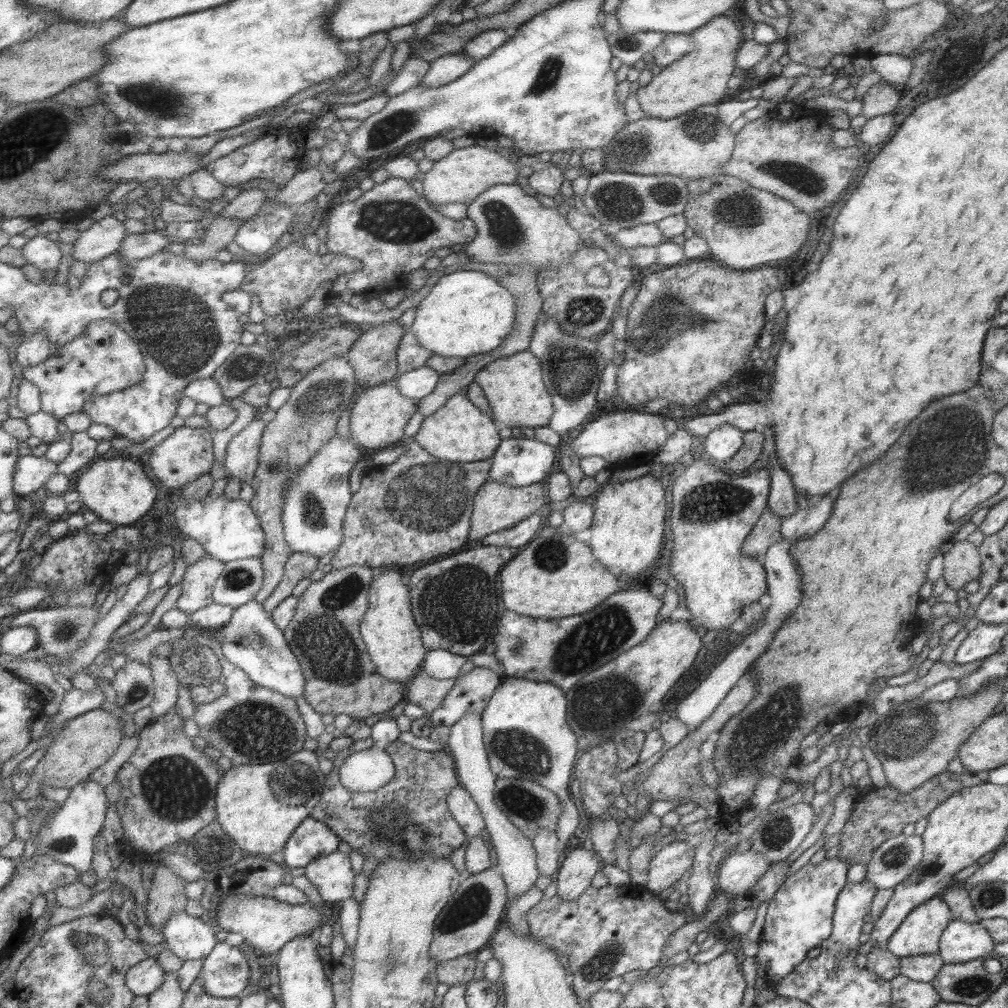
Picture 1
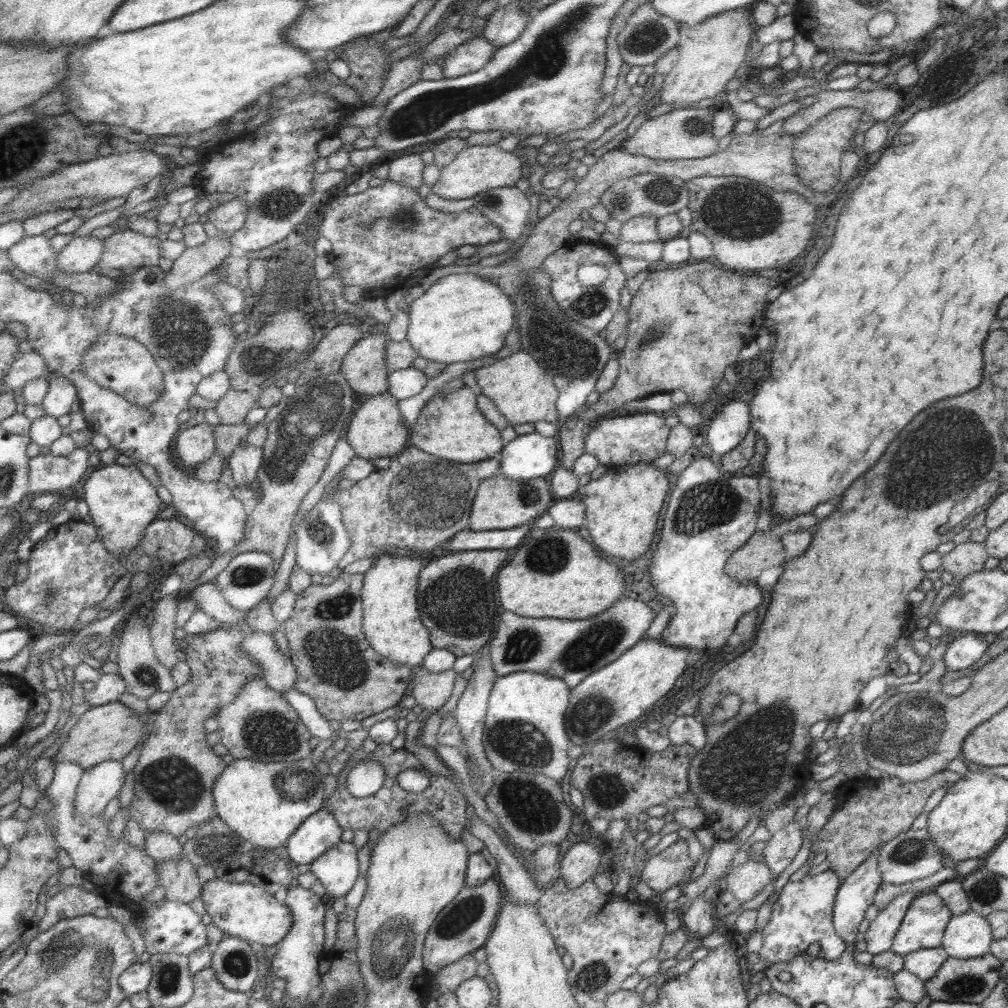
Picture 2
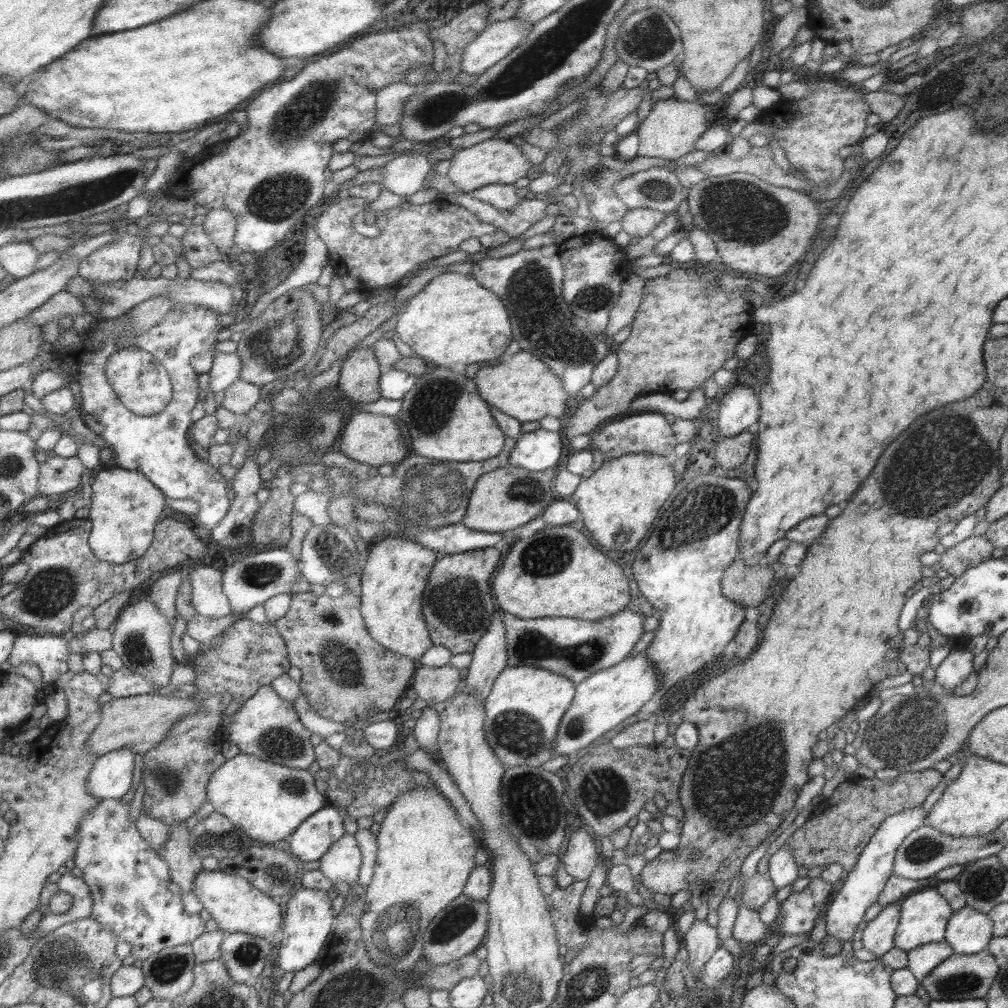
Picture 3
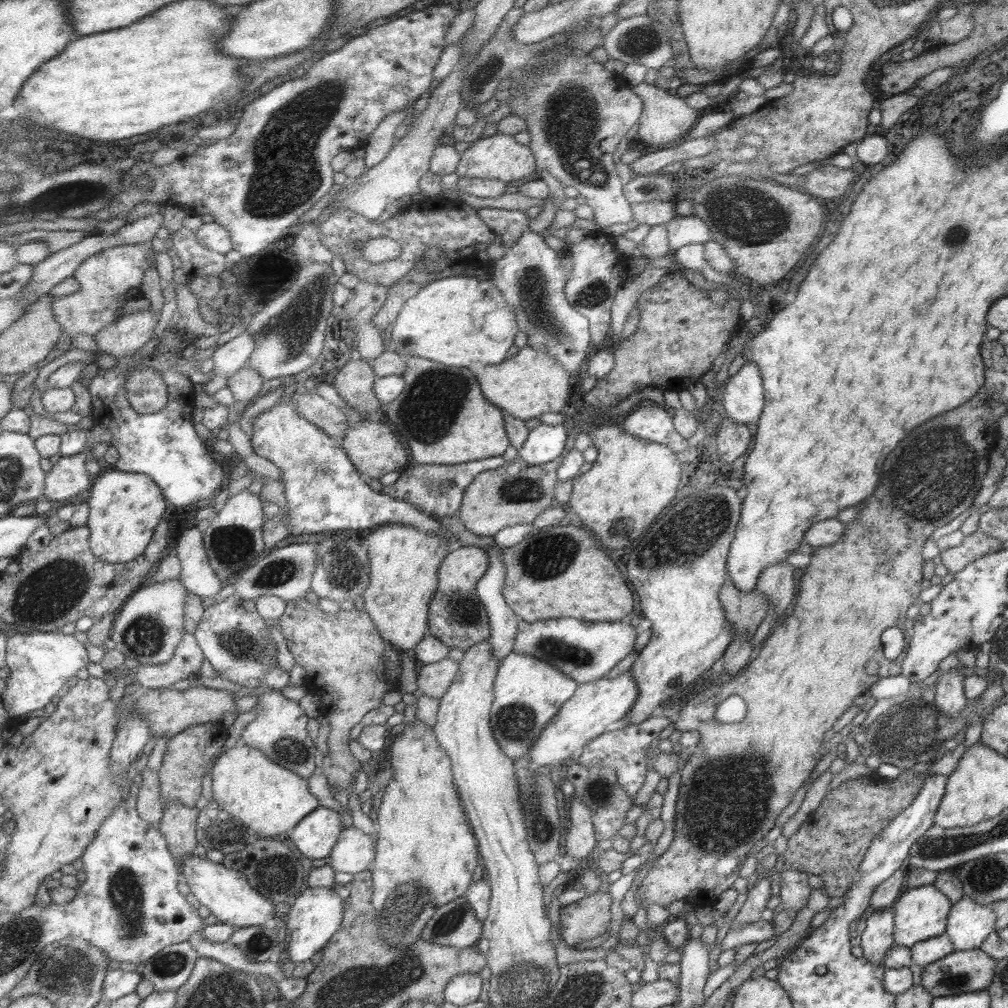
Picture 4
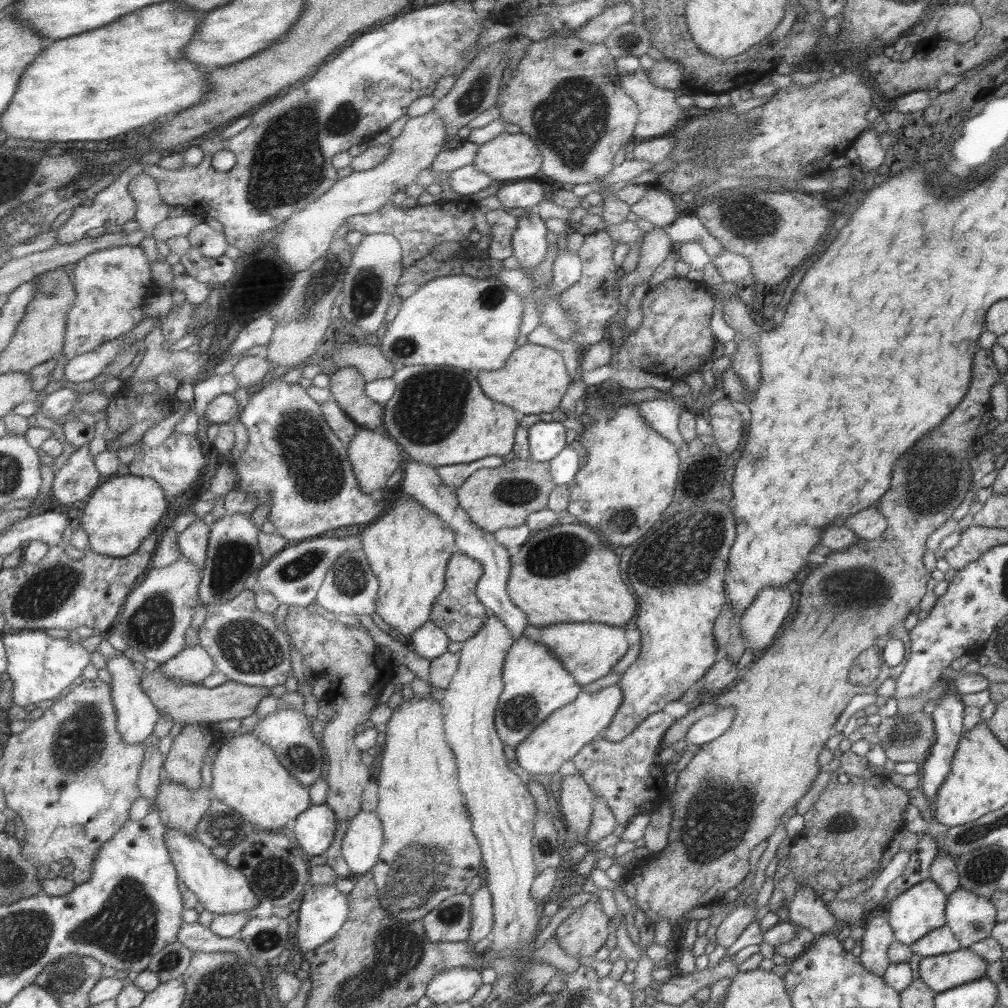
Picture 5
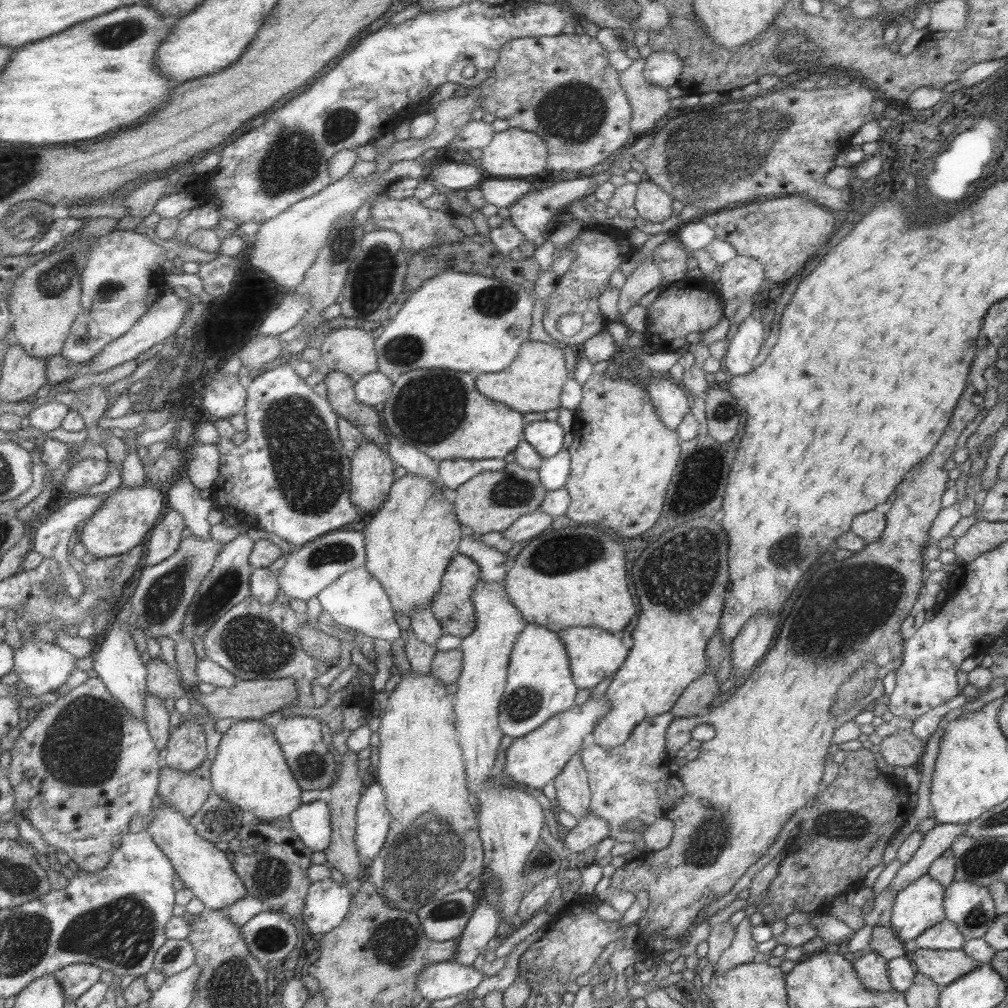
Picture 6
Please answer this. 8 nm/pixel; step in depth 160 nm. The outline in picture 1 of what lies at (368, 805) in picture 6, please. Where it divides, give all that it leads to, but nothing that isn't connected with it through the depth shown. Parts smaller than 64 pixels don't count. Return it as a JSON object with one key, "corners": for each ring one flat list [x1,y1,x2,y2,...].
{"corners":[[336,850,315,858,304,868,305,878,314,884,324,903,336,905,351,897,355,874,345,854]]}

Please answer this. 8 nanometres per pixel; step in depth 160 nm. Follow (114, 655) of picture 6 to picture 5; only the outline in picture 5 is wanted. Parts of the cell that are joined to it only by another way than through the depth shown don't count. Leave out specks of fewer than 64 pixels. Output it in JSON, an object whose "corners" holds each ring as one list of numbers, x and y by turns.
{"corners":[[123,653,106,659,106,669,110,674,110,697,116,712,116,730,123,744,142,744,151,735,155,722,160,718,159,711,141,688,139,673,133,669,133,661]]}

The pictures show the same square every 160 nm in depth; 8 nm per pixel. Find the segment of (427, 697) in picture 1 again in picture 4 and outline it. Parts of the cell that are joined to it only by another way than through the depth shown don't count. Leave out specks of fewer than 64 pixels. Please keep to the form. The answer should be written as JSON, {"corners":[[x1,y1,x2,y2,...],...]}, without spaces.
{"corners":[[448,657,431,664,419,664,416,669,416,686,427,696,439,698,453,680,457,669,457,661]]}

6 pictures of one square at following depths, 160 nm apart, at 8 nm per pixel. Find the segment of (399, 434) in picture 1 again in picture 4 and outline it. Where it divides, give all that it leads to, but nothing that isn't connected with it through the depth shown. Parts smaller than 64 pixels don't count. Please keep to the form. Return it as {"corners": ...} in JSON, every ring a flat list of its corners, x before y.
{"corners":[[361,418,352,421,350,427,344,432,339,445,357,472,366,480,381,478,383,474,391,471,400,472,410,464,408,449,402,439,399,438,390,424,381,424,381,420,367,421]]}

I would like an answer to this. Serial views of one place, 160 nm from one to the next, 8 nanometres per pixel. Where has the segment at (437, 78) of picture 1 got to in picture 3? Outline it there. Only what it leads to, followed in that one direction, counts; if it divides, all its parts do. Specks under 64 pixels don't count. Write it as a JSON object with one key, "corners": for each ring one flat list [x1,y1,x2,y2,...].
{"corners":[[508,18,486,25,473,41,465,45,460,56,465,74,479,75,515,49,527,37,533,24]]}

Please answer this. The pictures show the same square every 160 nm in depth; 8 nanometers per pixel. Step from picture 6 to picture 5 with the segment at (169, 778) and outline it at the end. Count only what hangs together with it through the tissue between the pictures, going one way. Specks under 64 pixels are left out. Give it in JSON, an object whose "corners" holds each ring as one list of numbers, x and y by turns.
{"corners":[[163,772,155,797,156,809,167,830,177,829,193,836,194,828,210,806,211,789,201,786,197,790,175,784]]}

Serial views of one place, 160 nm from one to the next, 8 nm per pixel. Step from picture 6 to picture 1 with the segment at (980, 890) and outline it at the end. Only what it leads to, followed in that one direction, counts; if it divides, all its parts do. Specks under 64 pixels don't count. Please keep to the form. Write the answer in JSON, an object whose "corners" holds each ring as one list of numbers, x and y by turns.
{"corners":[[953,919,941,933,938,953,944,963,964,963,979,957,987,958,995,943,978,921]]}

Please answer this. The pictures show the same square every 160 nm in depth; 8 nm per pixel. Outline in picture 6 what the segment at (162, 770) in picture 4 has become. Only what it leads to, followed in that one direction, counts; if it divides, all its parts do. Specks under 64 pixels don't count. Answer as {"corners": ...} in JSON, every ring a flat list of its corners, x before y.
{"corners":[[185,720,170,731,162,753,165,767,179,772,193,772,206,759,206,740,201,725]]}

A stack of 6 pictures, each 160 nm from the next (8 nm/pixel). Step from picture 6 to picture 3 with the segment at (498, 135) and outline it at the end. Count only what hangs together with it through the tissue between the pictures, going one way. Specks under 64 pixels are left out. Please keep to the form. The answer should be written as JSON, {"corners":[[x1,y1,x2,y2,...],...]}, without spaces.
{"corners":[[491,137,473,144,473,146,456,150,449,159,447,178,459,192,470,193,476,188,488,184,513,184,518,178,523,178,531,168,529,160,523,156,520,147,508,139]]}

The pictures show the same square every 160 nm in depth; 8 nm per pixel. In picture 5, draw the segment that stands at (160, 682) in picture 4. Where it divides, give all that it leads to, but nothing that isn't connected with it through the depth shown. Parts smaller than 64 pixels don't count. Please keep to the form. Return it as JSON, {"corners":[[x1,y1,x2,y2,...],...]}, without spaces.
{"corners":[[197,644,184,646,169,660,159,663,158,668,167,678,183,685,201,685,203,678,215,671,215,663,209,653]]}

